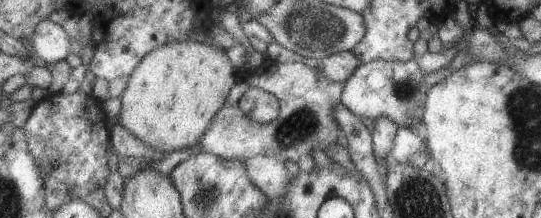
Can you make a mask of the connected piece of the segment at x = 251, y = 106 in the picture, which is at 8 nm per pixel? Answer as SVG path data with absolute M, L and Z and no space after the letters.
M249 87L241 97L237 106L245 117L249 117L255 123L269 123L273 121L279 113L279 101L275 95L259 89L259 87Z

